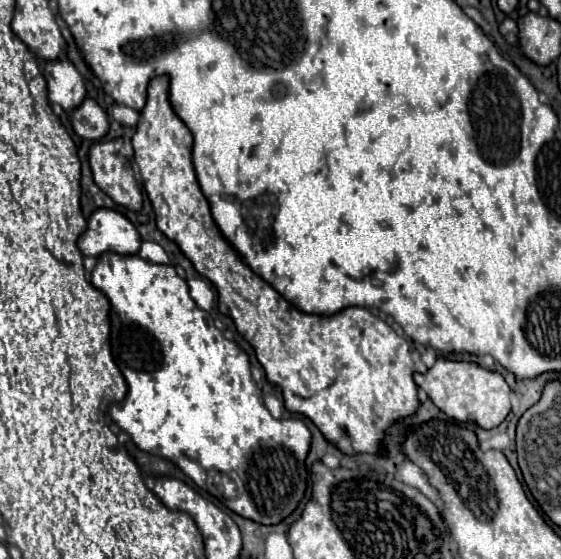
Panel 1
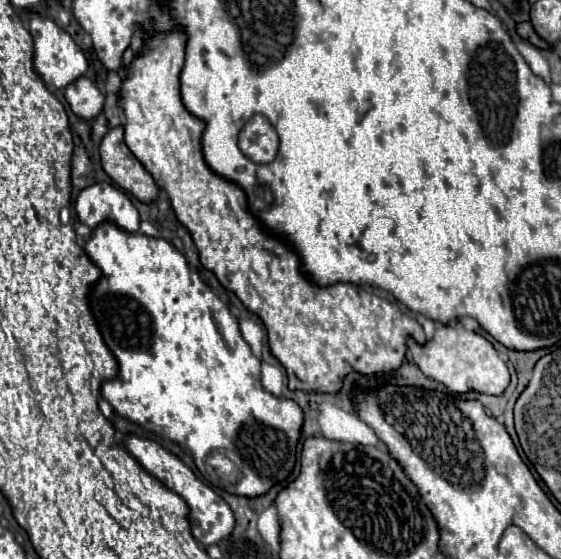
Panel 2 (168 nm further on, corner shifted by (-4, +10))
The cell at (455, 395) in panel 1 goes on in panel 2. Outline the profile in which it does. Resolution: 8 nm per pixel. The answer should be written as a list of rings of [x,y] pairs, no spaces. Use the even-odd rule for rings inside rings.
[[[462,324],[438,326],[432,342],[426,342],[424,346],[418,346],[414,340],[410,340],[406,359],[418,366],[428,378],[444,384],[454,394],[466,394],[472,390],[480,394],[502,396],[510,384],[508,366],[496,348],[480,334],[464,330]]]

